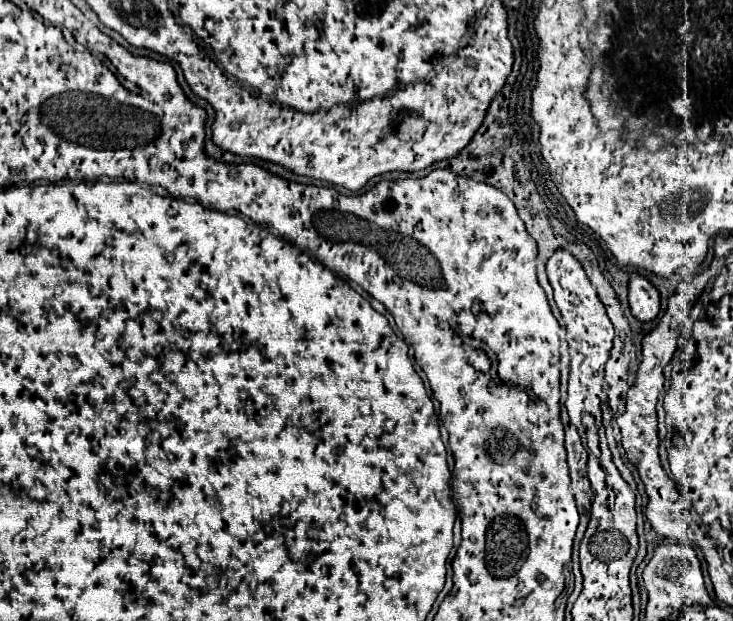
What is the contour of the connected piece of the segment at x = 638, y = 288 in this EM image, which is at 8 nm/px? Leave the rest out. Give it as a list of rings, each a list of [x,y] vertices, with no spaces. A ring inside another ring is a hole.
[[[633,272],[629,278],[629,306],[637,320],[649,322],[659,314],[659,290],[641,274]]]

